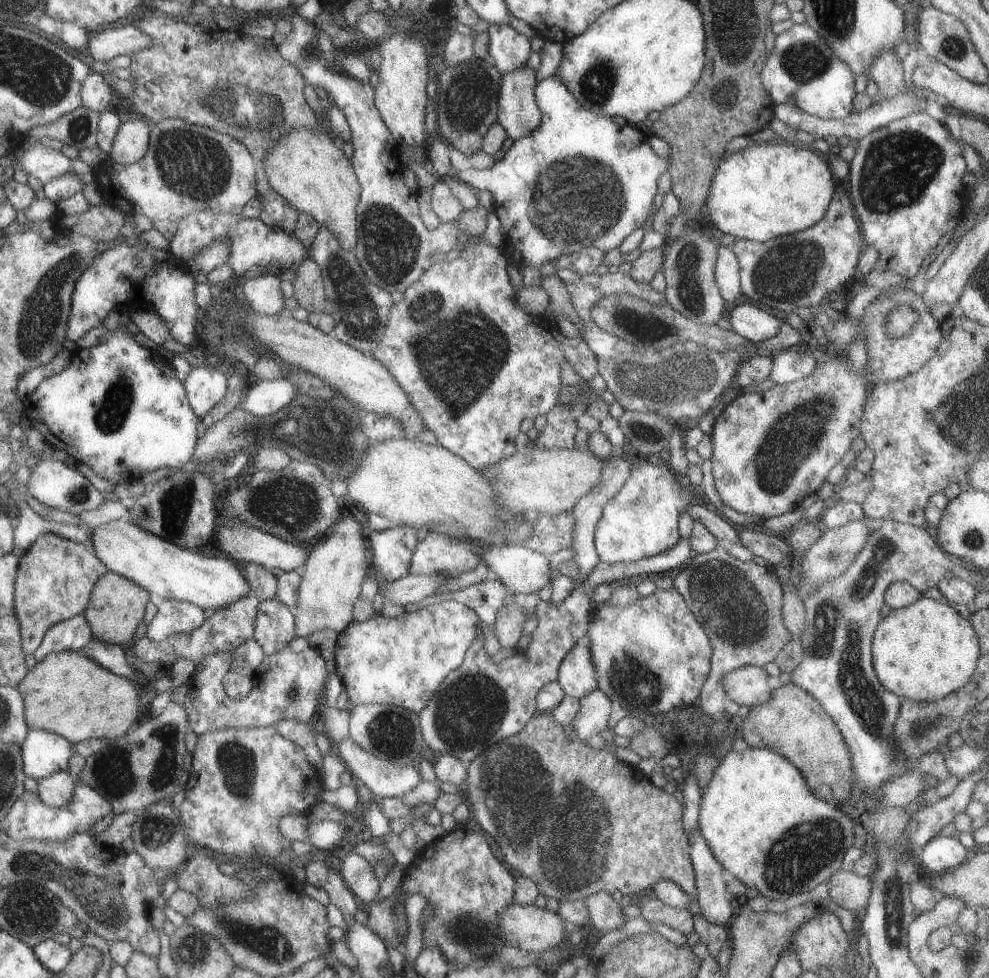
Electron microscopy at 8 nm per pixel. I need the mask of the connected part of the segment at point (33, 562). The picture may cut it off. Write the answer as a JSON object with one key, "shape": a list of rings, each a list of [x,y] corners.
{"shape":[[[43,534],[33,540],[19,558],[13,594],[13,614],[19,622],[21,647],[24,654],[33,654],[40,646],[48,629],[56,623],[76,615],[82,615],[90,602],[90,595],[96,581],[107,572],[108,567],[100,562],[92,548],[88,548],[84,543],[65,539],[55,534]]]}

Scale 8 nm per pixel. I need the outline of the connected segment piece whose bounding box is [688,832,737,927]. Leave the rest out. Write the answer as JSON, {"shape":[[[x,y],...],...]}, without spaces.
{"shape":[[[699,832],[691,835],[688,840],[696,877],[694,898],[698,900],[702,916],[710,924],[728,927],[737,906],[728,893],[727,880],[722,879],[723,868]]]}

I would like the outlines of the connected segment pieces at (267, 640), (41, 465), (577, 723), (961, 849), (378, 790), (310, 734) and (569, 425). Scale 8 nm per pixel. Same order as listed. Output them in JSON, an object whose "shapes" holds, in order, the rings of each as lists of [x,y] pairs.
{"shapes":[[[[275,598],[260,601],[256,612],[256,639],[265,655],[271,655],[286,647],[295,636],[295,618],[292,610]]],[[[62,461],[38,462],[30,471],[30,479],[25,485],[28,494],[50,508],[79,515],[102,506],[107,500],[105,494],[98,491],[86,476],[80,474],[77,469],[68,468]]],[[[598,688],[583,696],[579,701],[580,708],[571,725],[576,730],[576,739],[588,743],[590,737],[607,733],[608,716],[616,706]]],[[[935,836],[918,852],[918,864],[933,874],[943,873],[960,866],[971,855],[971,850],[950,836]]],[[[349,736],[336,744],[336,749],[337,755],[344,761],[348,770],[355,776],[356,784],[360,790],[377,800],[386,797],[401,797],[422,781],[417,763],[401,767],[393,765],[388,761],[380,760],[367,750],[364,750],[361,746],[358,746]]],[[[283,718],[279,723],[276,723],[274,728],[286,739],[296,743],[303,748],[307,759],[311,762],[311,765],[316,768],[317,771],[321,772],[321,777],[323,778],[323,771],[321,770],[322,755],[318,750],[316,745],[316,739],[314,732],[308,727],[307,723],[302,723],[298,720],[288,720],[288,718]]],[[[557,402],[554,408],[545,415],[546,425],[531,445],[550,450],[564,450],[574,447],[578,427],[576,421],[571,417],[569,407]]]]}

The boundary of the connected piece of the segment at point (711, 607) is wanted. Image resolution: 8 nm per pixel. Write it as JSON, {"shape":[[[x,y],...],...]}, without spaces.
{"shape":[[[718,542],[711,551],[693,554],[690,564],[675,577],[674,588],[682,595],[686,606],[711,642],[711,669],[697,696],[696,704],[702,712],[714,718],[723,714],[725,708],[725,692],[720,682],[721,676],[739,666],[754,665],[764,668],[768,662],[776,658],[778,652],[784,648],[784,644],[793,639],[783,623],[784,589],[775,575],[773,566],[767,568],[754,561],[735,559],[722,547],[721,542]]]}

